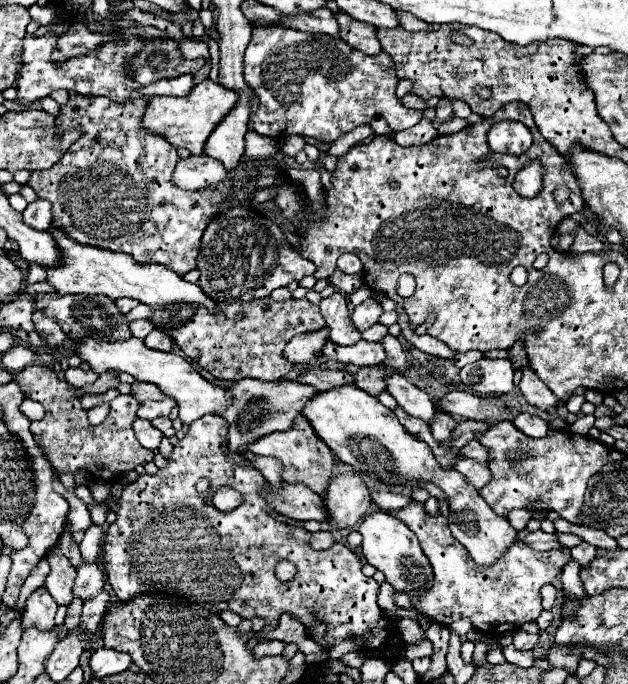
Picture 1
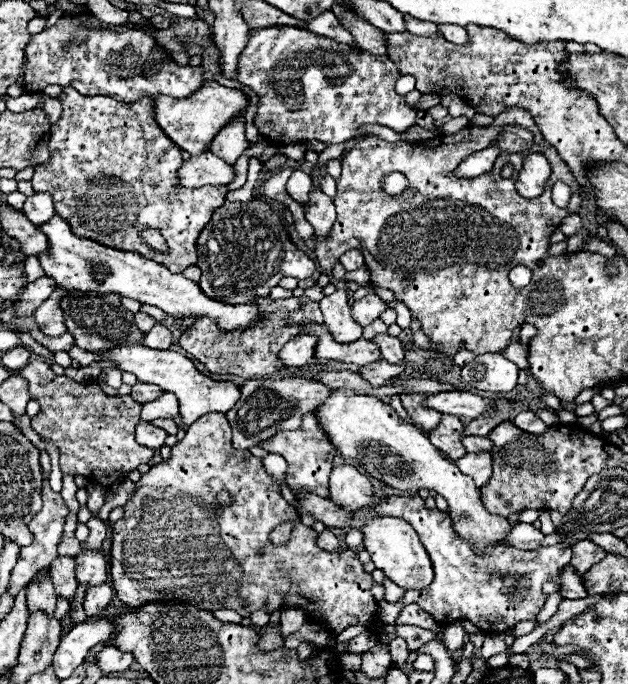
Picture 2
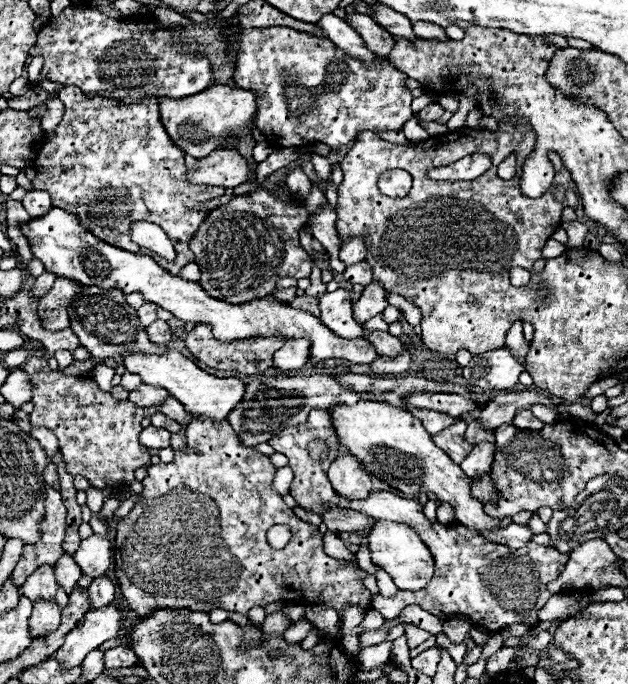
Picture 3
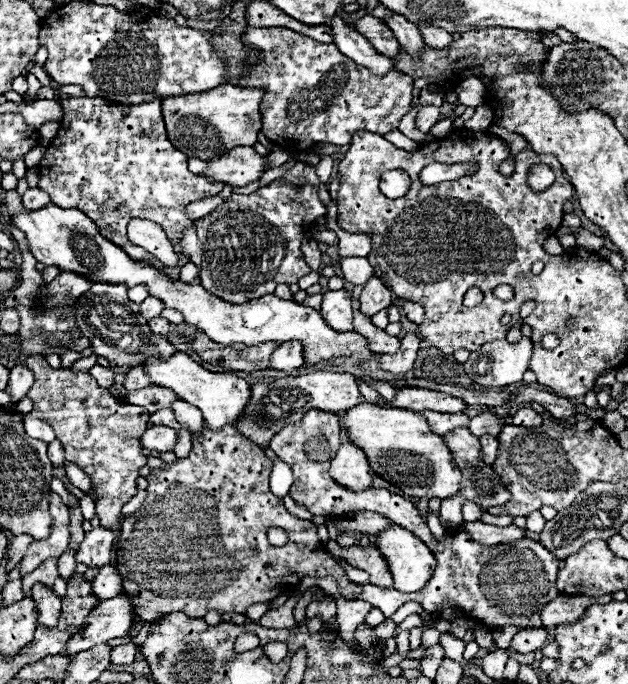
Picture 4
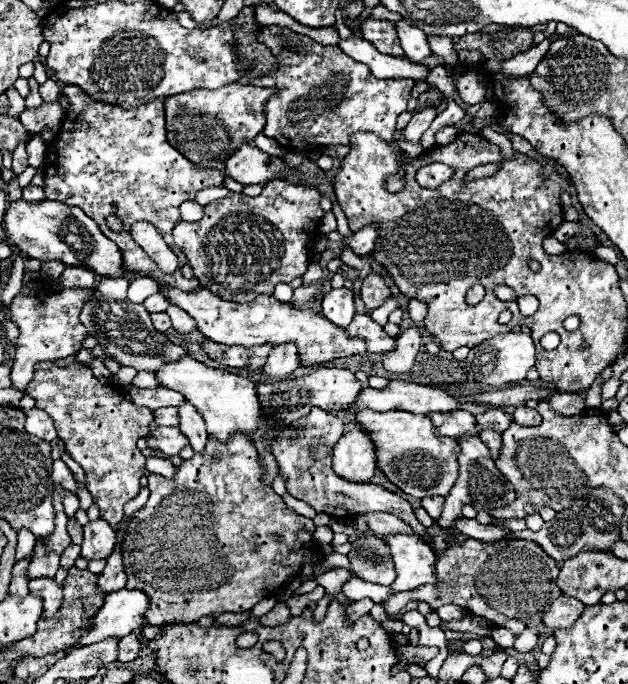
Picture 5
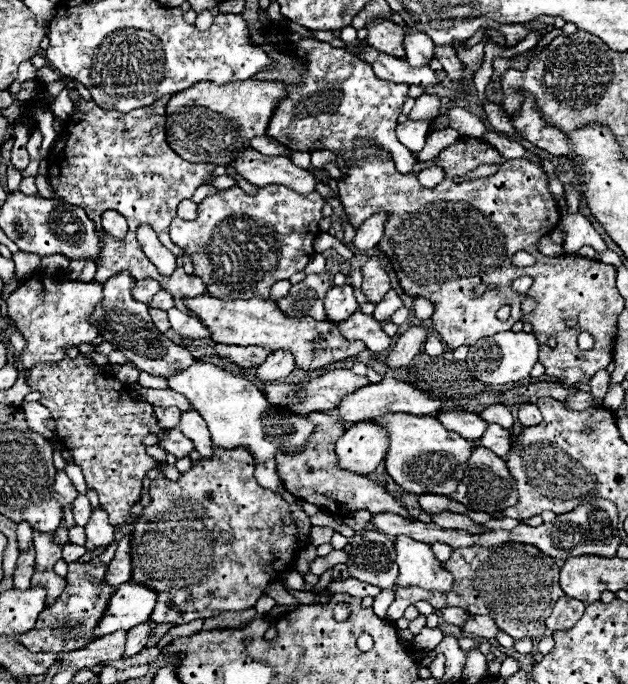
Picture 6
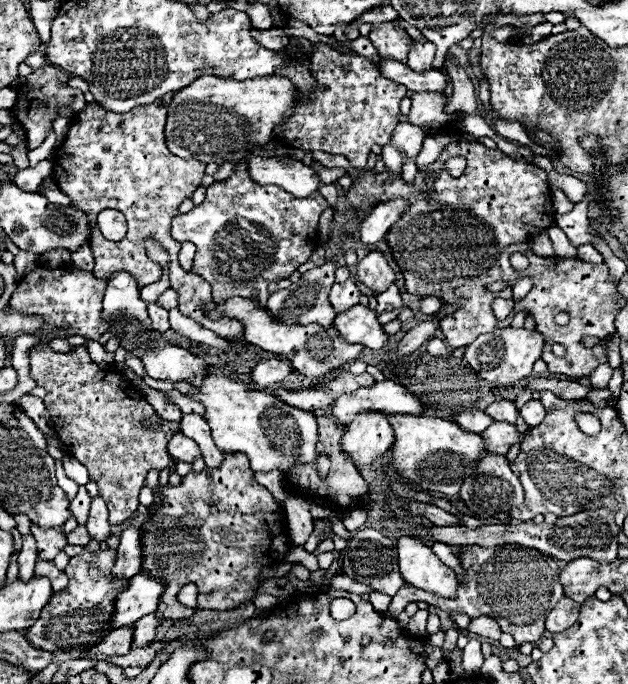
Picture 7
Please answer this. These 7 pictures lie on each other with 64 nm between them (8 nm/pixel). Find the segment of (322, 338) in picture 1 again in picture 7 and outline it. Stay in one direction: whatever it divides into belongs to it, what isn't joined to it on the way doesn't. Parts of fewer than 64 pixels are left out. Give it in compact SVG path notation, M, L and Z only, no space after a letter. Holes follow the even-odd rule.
M276 354L274 358L268 358L254 366L252 380L260 390L264 390L276 382L282 382L290 372L292 372L292 364L288 362L288 356Z

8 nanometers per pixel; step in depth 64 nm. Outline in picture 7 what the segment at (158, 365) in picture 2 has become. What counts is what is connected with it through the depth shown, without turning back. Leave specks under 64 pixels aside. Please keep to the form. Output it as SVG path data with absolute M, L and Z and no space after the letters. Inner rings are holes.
M210 366L206 372L206 380L200 386L192 386L188 380L178 380L176 390L190 396L192 400L198 400L204 406L204 418L208 420L212 428L212 438L216 446L222 452L244 452L250 458L250 466L254 472L268 472L268 470L288 470L296 464L310 464L316 460L316 416L312 412L300 412L280 400L276 400L272 394L248 388L246 382L228 378L220 368Z

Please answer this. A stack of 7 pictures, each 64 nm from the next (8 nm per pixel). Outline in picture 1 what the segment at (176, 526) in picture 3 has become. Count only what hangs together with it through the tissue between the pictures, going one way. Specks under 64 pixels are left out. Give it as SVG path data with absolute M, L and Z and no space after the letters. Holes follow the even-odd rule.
M202 416L192 422L186 436L174 446L174 454L168 458L168 466L152 476L142 474L134 484L128 484L118 500L108 496L102 504L114 502L110 508L116 512L116 522L108 526L106 538L102 542L102 566L108 578L108 584L120 600L130 600L136 594L150 592L168 592L184 596L210 612L236 612L242 618L262 618L264 626L276 624L280 612L292 614L304 626L304 634L314 640L322 650L332 650L344 640L356 640L364 656L382 658L394 662L402 638L398 636L398 626L390 620L384 610L378 608L378 588L380 584L374 578L362 574L362 564L358 556L348 550L344 544L334 544L328 550L312 550L308 544L310 532L304 528L294 528L274 520L270 514L272 508L264 504L258 494L266 484L266 478L248 464L246 468L232 464L222 454L222 440L228 436L228 424L220 416ZM200 478L210 480L208 492L198 492L196 482ZM230 486L244 496L242 506L232 512L220 512L212 504L212 496L218 488ZM280 560L290 560L296 564L298 574L292 582L280 582L274 576L274 566Z

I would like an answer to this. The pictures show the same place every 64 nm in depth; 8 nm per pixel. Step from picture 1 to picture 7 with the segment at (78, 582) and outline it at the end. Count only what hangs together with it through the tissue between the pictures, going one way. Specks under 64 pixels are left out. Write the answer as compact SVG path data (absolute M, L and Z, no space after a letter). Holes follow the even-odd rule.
M100 496L92 498L92 508L90 508L90 518L86 522L86 528L96 542L106 542L110 536L110 524L108 524L108 508Z

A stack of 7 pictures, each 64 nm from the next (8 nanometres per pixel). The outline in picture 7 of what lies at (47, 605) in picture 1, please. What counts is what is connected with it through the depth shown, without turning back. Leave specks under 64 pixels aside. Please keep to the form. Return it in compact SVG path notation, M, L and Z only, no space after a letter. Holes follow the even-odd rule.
M32 524L32 536L36 538L36 544L38 544L38 558L40 560L54 560L56 554L62 552L62 548L66 546L66 536L60 532L60 530L54 530L54 528L36 528Z

